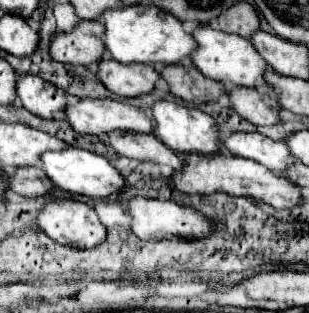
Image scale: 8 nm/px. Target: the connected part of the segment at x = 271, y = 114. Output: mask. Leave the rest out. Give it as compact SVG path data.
M236 86L228 90L228 100L230 100L230 108L244 120L252 122L254 126L272 126L280 122L278 116L280 106L274 100L274 96L266 94L264 90Z

